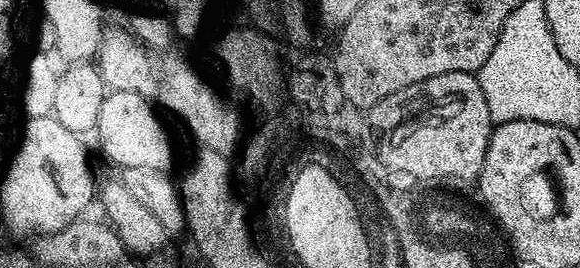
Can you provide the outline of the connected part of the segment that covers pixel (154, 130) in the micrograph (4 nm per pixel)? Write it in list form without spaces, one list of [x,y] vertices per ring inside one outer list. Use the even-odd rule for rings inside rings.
[[[111,90],[105,94],[105,97],[102,101],[101,108],[98,111],[98,120],[94,127],[94,137],[98,139],[98,145],[101,151],[104,153],[105,157],[110,159],[112,162],[118,164],[119,168],[148,168],[152,170],[156,170],[158,172],[166,173],[172,165],[172,137],[170,134],[167,133],[163,123],[160,121],[160,116],[155,109],[155,106],[149,104],[148,101],[142,99],[140,95],[135,94],[132,91],[118,91],[118,90]]]

